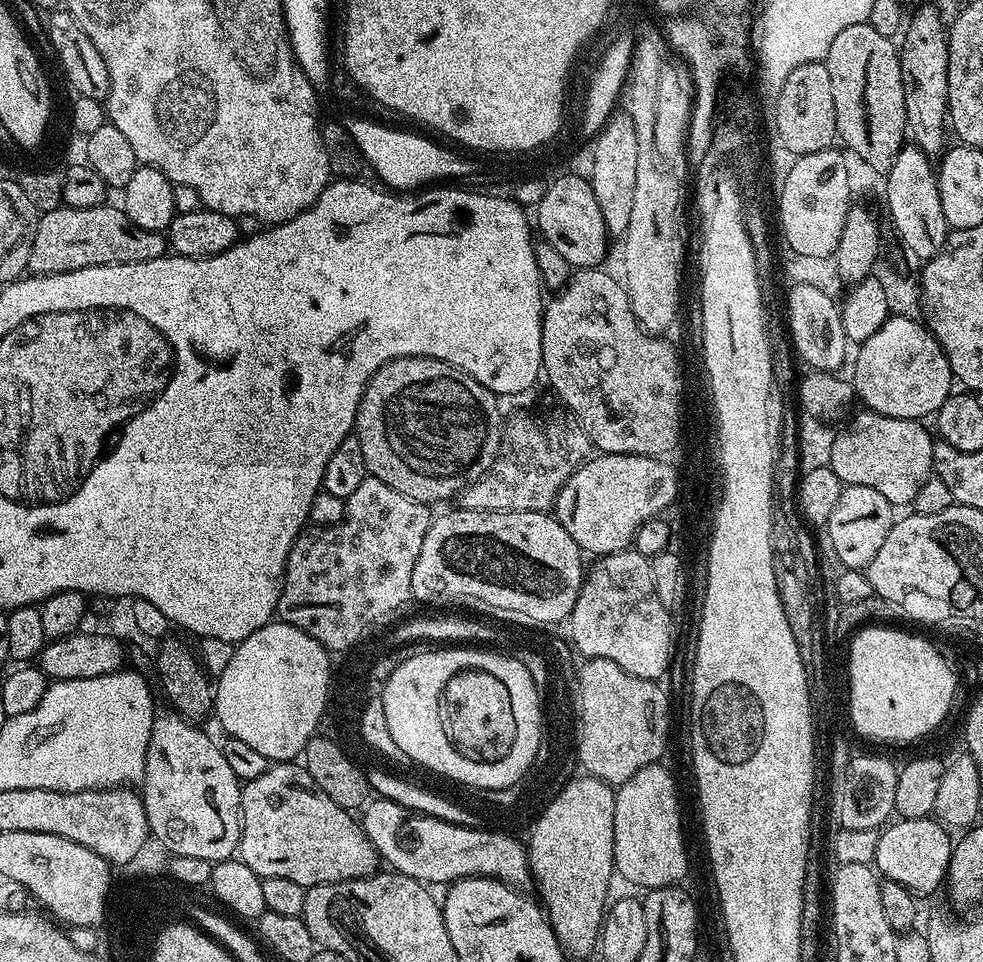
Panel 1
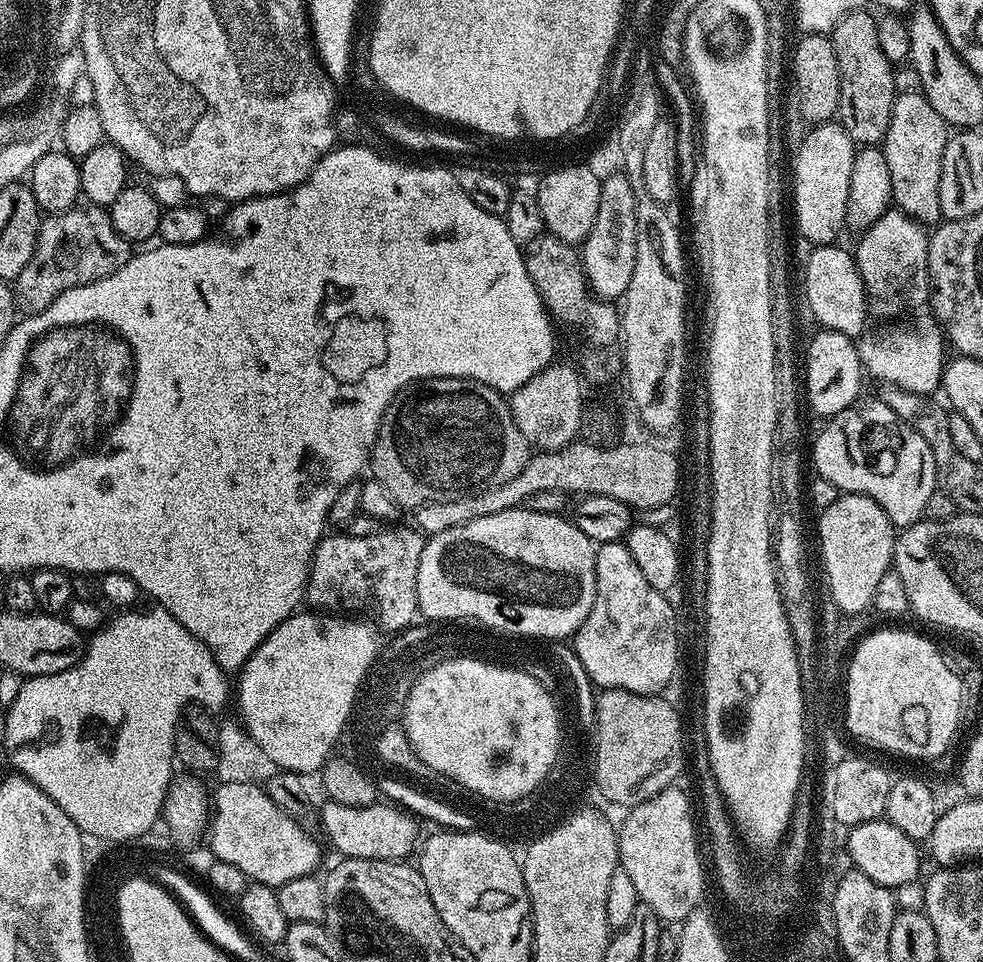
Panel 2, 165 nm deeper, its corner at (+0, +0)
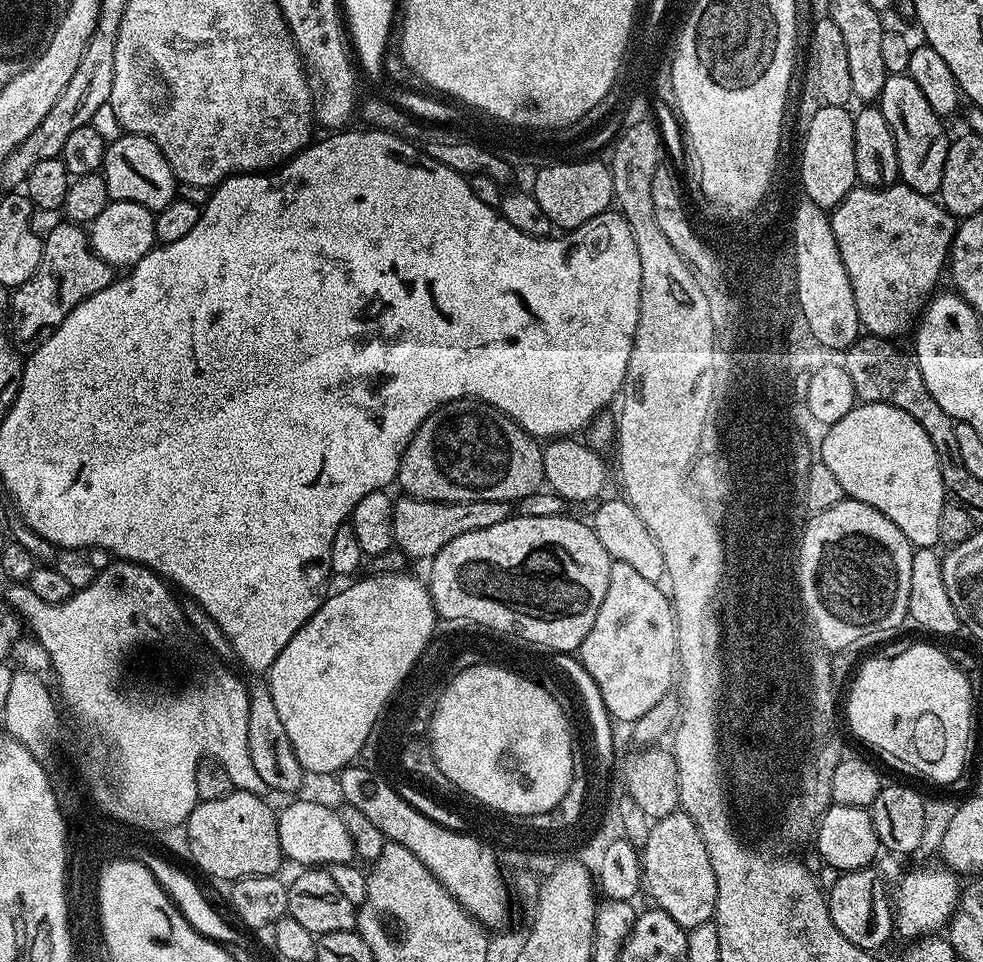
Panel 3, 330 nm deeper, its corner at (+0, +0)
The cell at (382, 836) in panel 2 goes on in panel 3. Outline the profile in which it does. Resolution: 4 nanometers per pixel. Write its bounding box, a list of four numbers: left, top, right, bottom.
[276,798,358,866]

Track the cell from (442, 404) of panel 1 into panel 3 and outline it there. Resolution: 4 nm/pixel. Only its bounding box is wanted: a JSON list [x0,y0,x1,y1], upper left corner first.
[395,399,545,502]

